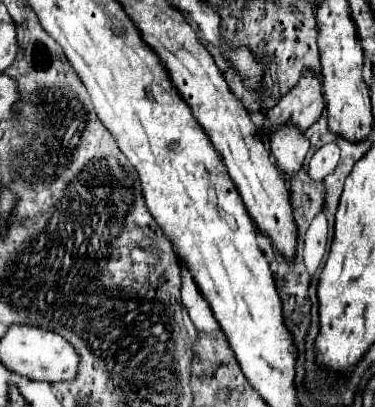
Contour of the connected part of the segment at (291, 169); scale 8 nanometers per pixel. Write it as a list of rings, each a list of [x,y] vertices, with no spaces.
[[[284,125],[282,129],[276,129],[276,133],[270,135],[270,151],[276,159],[276,167],[284,175],[294,175],[300,171],[308,147],[308,139],[294,127],[290,129]]]

